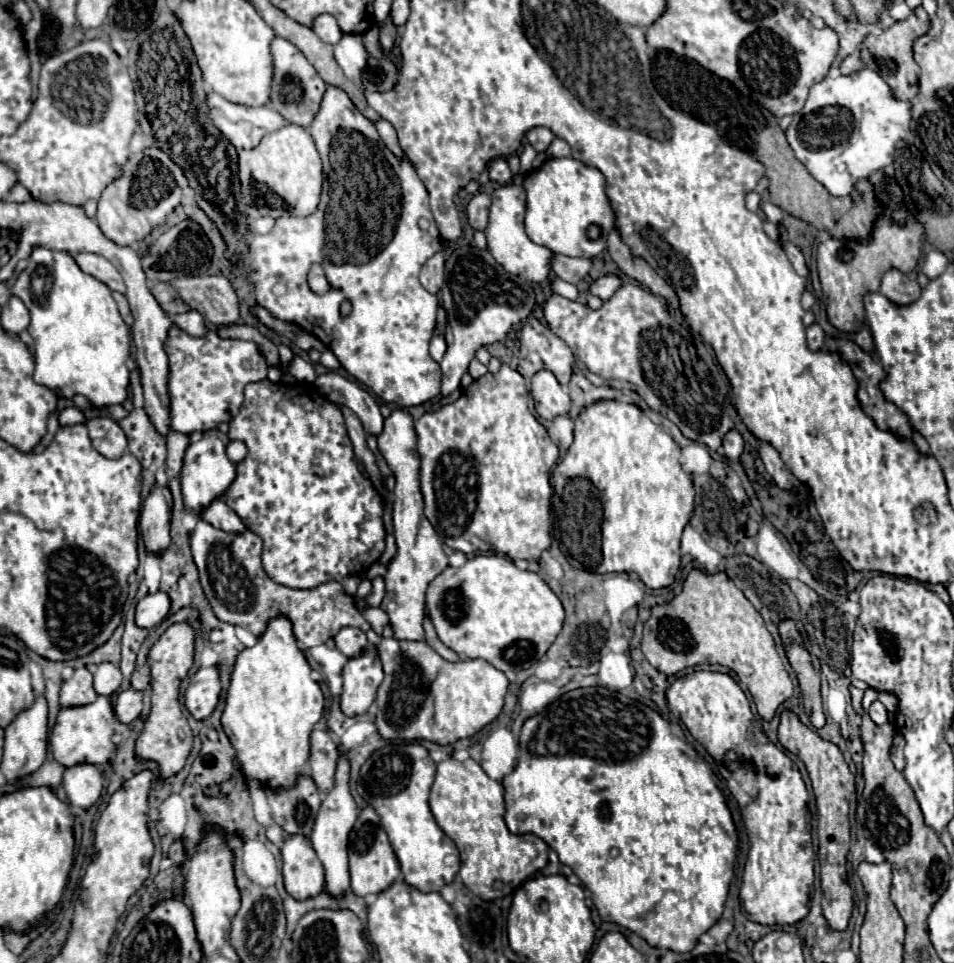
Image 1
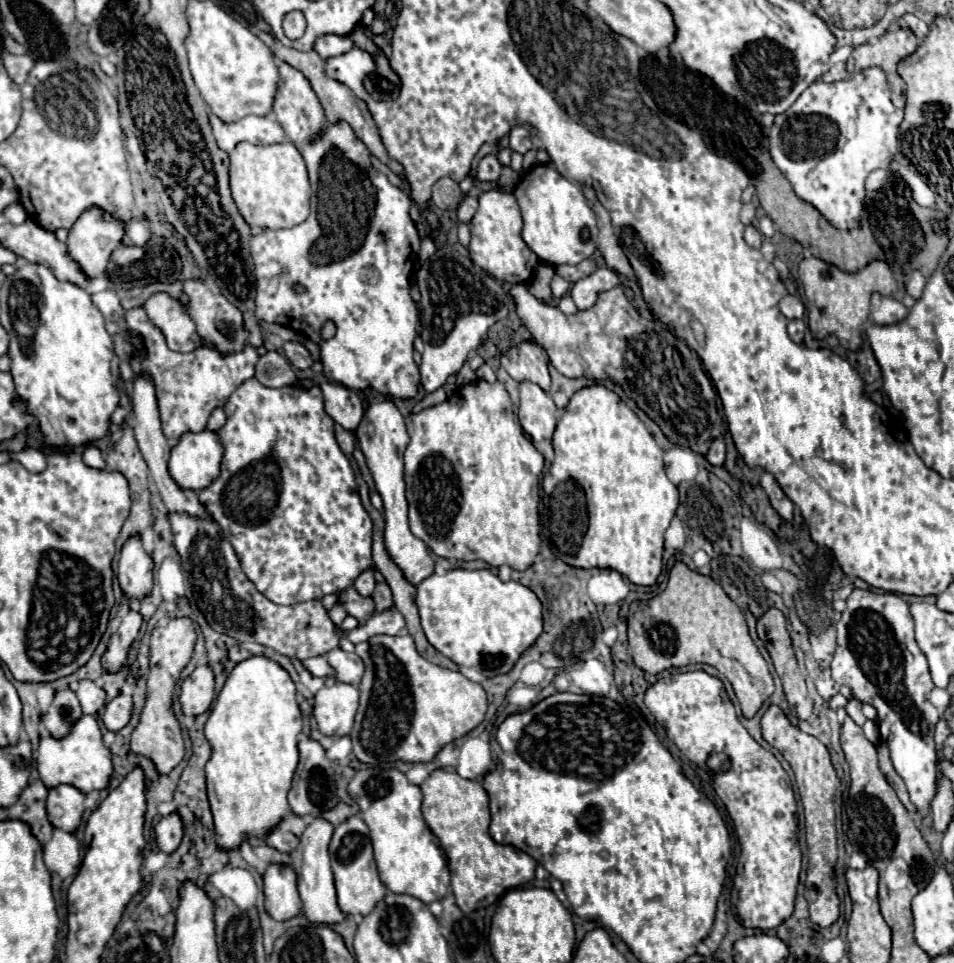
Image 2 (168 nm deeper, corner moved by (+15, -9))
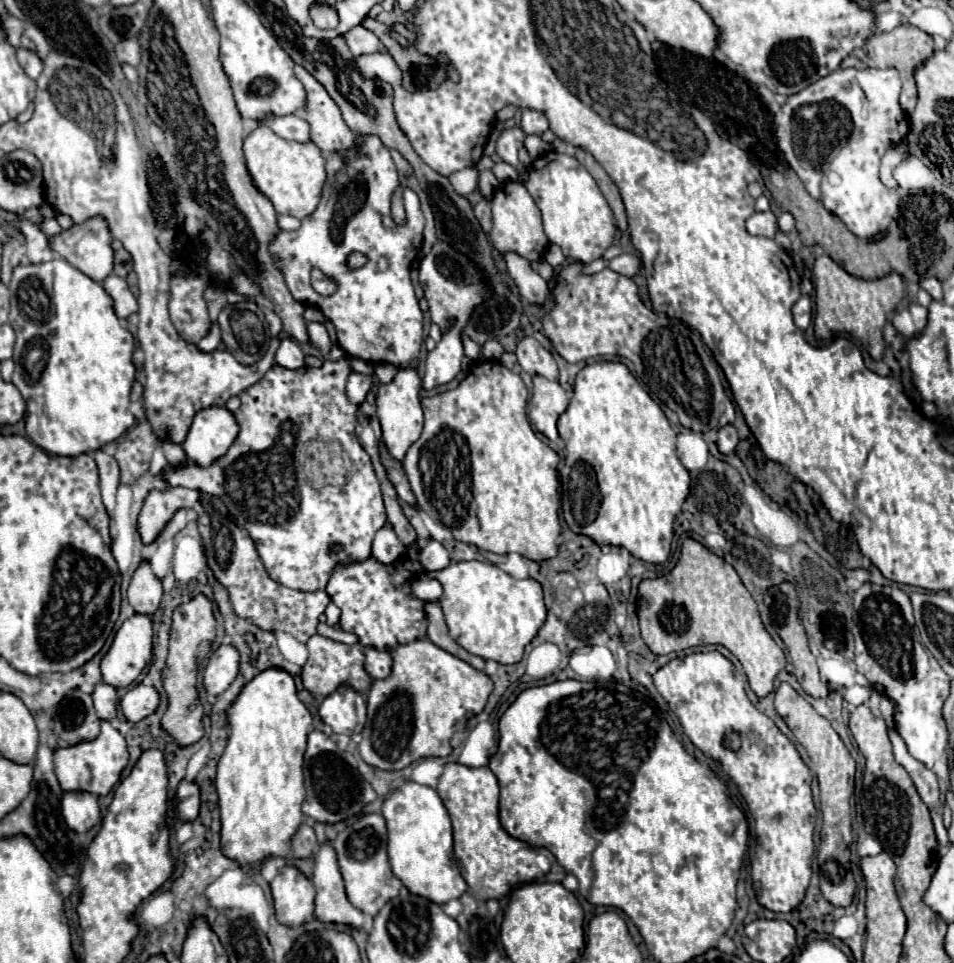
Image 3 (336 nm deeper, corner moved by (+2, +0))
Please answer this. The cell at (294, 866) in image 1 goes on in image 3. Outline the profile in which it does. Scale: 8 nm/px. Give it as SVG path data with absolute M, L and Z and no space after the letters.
M283 866L271 882L277 920L297 926L313 918L315 888L311 880L295 866Z

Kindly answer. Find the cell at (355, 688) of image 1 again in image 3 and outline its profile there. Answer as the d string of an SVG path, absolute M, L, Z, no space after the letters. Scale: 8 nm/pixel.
M339 686L319 706L319 716L337 734L359 734L367 720L365 696L351 686Z

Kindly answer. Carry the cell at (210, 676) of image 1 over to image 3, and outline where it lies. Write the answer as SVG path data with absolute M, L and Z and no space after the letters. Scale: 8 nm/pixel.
M219 646L205 670L203 670L203 686L209 696L217 696L223 690L229 688L229 684L235 680L239 670L239 654L233 646Z

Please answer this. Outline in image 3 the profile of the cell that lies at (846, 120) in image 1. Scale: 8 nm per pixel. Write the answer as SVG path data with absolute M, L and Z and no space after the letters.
M865 68L865 70L835 70L825 78L819 78L815 84L805 90L789 96L785 106L777 116L777 144L785 154L785 160L803 180L809 194L817 196L821 204L839 216L847 228L859 238L873 238L887 230L899 208L897 190L889 190L879 180L879 162L883 154L897 146L909 132L907 114L899 106L901 80L897 70L885 68Z

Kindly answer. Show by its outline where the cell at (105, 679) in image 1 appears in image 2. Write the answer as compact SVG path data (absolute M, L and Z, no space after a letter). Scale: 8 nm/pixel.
M88 679L80 681L76 695L82 705L84 715L98 715L98 711L106 705L106 693L104 689L96 687L94 681L88 681Z

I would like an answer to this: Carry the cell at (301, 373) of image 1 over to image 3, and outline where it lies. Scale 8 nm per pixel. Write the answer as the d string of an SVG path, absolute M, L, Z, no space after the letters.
M285 338L281 340L277 352L275 352L275 364L277 366L283 366L283 368L289 368L289 370L295 370L295 368L303 368L305 362L303 362L303 352L301 352L301 346L297 340L293 338Z

